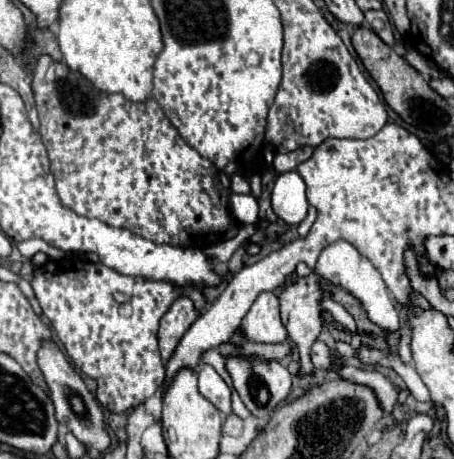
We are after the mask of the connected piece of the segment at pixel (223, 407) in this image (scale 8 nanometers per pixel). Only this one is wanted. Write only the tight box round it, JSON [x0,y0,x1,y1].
[199,365,231,413]

